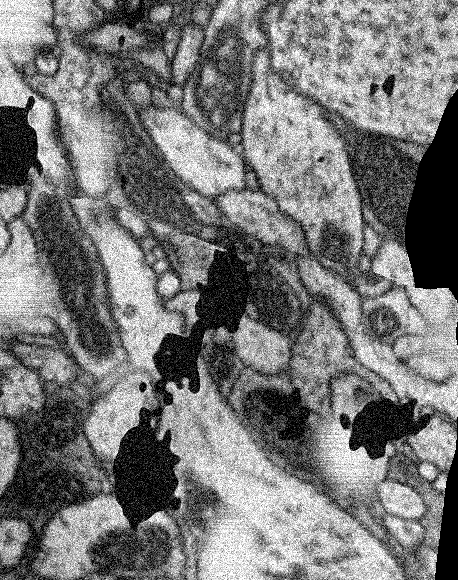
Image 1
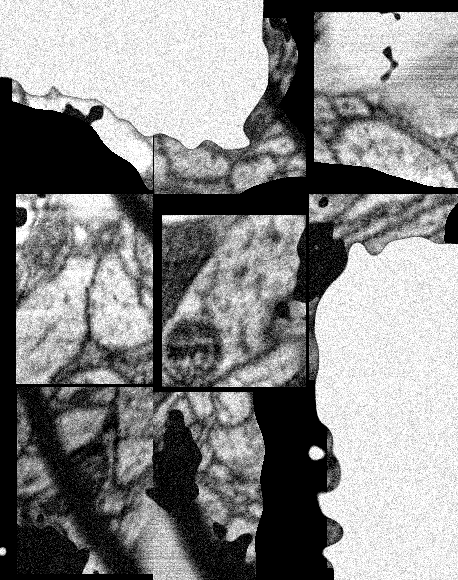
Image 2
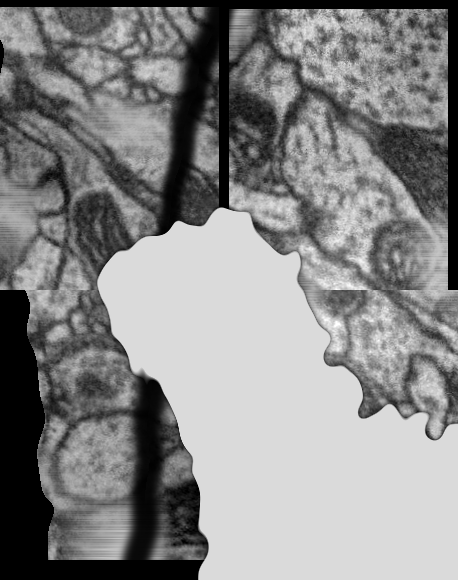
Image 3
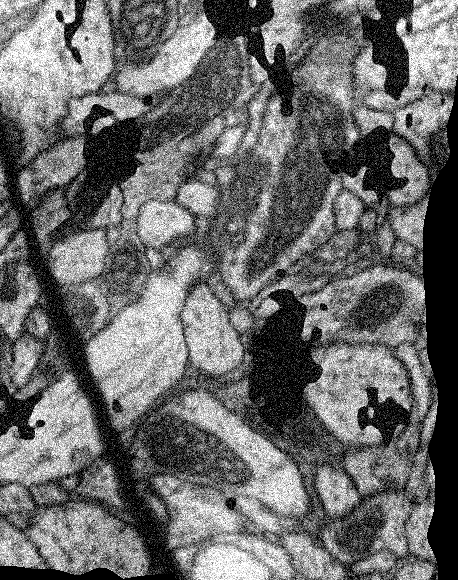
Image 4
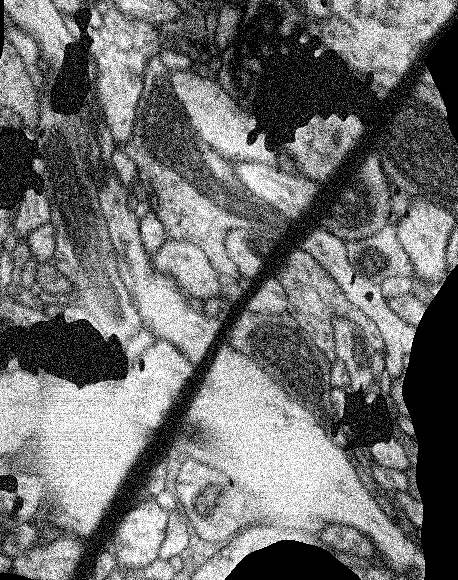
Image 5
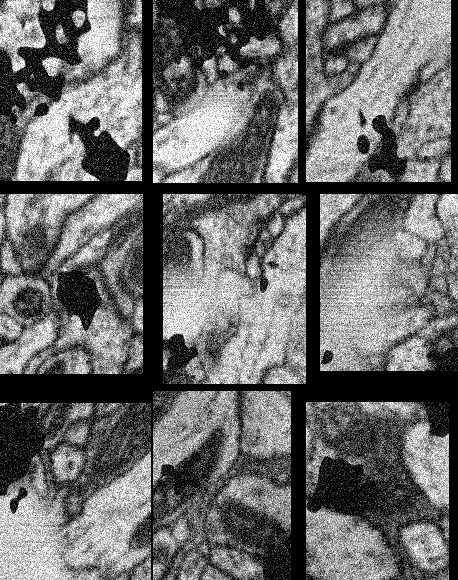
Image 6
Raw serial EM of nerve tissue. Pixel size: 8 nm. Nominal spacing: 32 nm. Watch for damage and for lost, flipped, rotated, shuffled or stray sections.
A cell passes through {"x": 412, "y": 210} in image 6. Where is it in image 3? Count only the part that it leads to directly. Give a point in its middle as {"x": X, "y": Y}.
{"x": 75, "y": 285}

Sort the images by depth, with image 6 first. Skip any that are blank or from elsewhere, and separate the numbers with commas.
6, 1, 5, 4, 2, 3

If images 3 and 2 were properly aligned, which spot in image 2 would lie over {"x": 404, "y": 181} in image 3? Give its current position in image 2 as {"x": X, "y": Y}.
{"x": 192, "y": 279}

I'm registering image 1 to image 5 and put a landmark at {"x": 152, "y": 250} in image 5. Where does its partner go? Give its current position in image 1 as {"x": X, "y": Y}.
{"x": 163, "y": 299}

